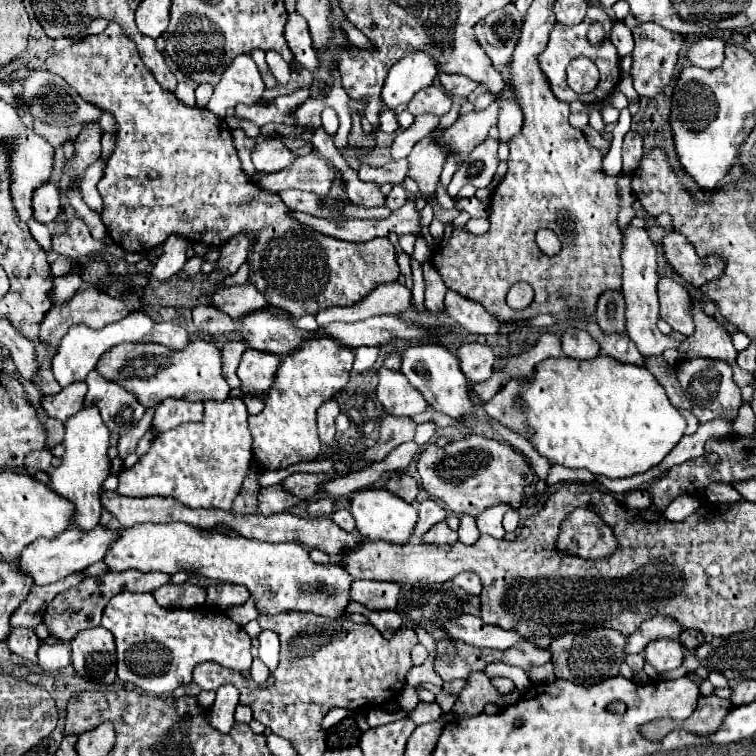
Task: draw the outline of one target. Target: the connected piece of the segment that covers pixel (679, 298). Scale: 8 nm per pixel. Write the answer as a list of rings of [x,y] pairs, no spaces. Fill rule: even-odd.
[[[669,276],[658,282],[660,317],[679,334],[691,336],[695,322],[691,316],[691,297],[687,290]]]

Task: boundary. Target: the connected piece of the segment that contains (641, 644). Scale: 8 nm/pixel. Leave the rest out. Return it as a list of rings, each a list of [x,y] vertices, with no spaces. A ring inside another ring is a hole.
[[[653,616],[653,618],[645,620],[627,638],[625,652],[627,654],[641,654],[651,640],[657,640],[657,638],[677,638],[679,634],[681,634],[681,624],[677,620],[673,620],[671,616]]]

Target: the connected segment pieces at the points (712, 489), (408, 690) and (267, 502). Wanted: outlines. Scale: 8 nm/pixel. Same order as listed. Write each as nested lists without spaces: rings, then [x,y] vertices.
[[[711,482],[709,486],[705,486],[705,498],[709,502],[713,502],[713,504],[741,500],[739,492],[733,490],[733,486],[731,484],[725,484],[725,482]]]
[[[405,686],[399,694],[399,702],[401,702],[401,708],[405,710],[411,710],[413,706],[417,706],[419,702],[419,696],[417,696],[417,690],[413,686]]]
[[[281,484],[259,490],[259,514],[263,514],[263,516],[273,516],[273,514],[285,512],[301,502],[305,502],[305,500],[297,498],[297,496],[289,496],[289,492],[285,492],[281,488]]]

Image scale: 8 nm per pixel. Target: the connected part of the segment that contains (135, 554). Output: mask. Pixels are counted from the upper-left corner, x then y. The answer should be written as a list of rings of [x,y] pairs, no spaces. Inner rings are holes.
[[[183,522],[169,524],[135,524],[119,530],[117,540],[109,546],[103,562],[109,572],[193,572],[213,580],[243,584],[251,592],[261,614],[279,614],[285,610],[309,610],[321,616],[339,618],[349,604],[349,584],[353,578],[339,566],[321,566],[311,562],[309,550],[297,542],[259,542],[249,538],[231,538],[197,530]]]

